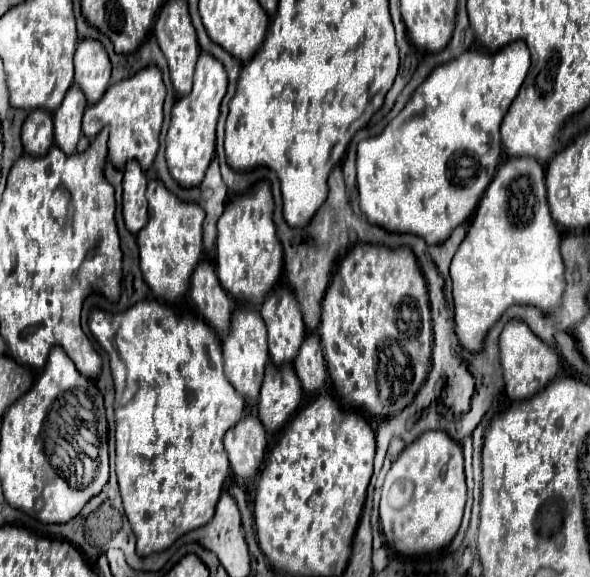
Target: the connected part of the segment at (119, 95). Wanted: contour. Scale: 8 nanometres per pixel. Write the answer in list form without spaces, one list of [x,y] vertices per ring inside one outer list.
[[[150,65],[138,71],[134,77],[110,85],[104,97],[86,109],[82,133],[88,139],[96,139],[96,135],[108,127],[108,153],[120,153],[120,171],[124,171],[130,161],[136,161],[144,171],[148,171],[158,151],[158,135],[164,121],[164,97],[166,89],[162,83],[162,73],[158,67]]]

